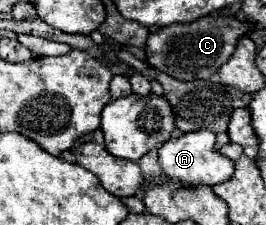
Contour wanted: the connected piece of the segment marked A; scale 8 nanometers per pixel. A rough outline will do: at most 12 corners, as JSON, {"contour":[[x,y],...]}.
{"contour":[[194,130],[158,152],[162,174],[214,186],[234,164],[214,150],[216,136]]}

